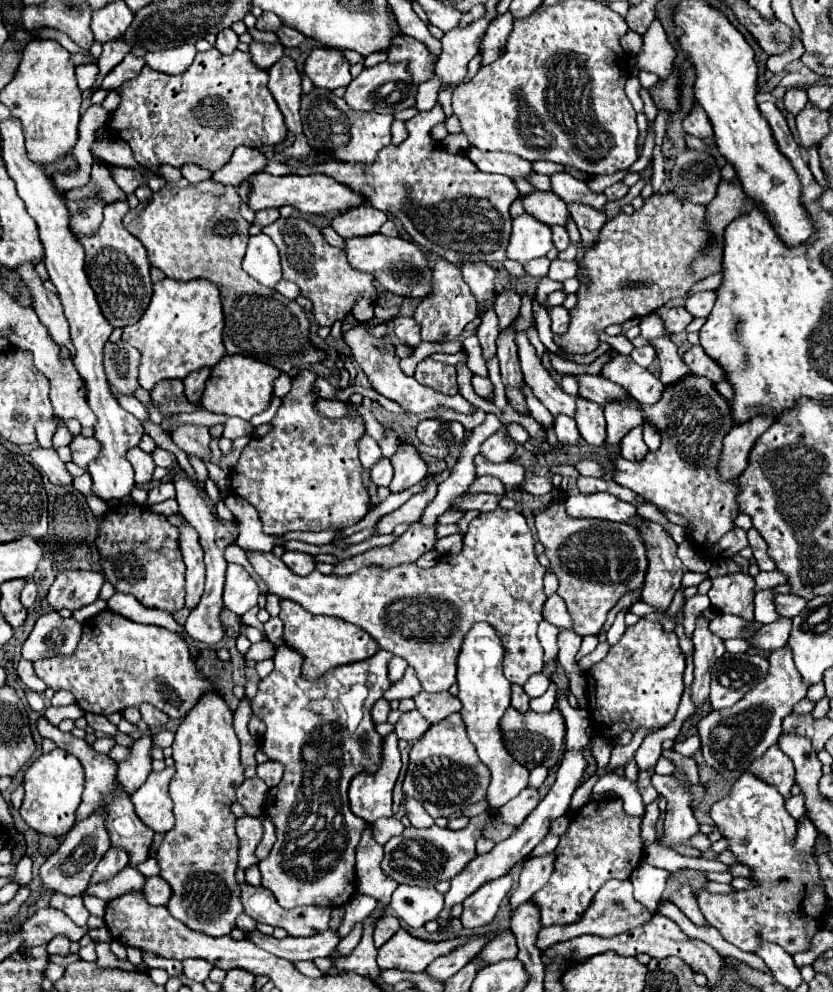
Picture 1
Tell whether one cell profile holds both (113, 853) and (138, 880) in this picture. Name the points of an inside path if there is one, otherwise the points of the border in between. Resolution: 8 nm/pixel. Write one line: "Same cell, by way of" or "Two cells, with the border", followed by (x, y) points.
Two cells, with the border (91, 882), (101, 883), (107, 881), (110, 877), (115, 877), (120, 873), (124, 867), (129, 866)

